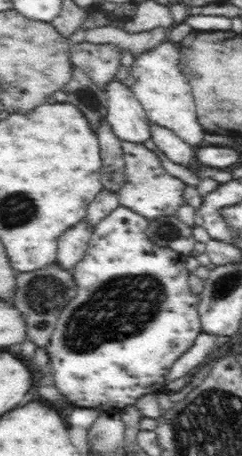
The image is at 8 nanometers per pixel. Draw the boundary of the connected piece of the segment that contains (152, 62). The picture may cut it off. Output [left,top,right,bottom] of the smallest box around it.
[127,40,207,147]

